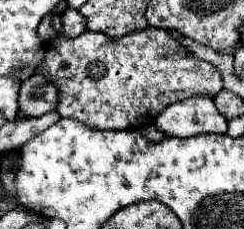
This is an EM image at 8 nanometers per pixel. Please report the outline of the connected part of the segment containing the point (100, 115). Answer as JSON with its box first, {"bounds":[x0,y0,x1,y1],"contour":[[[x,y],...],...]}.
{"bounds":[38,26,224,130],"contour":[[[148,26],[148,28],[144,28],[144,30],[136,30],[136,32],[132,32],[132,34],[126,34],[126,36],[122,36],[122,38],[110,38],[110,36],[106,36],[106,34],[102,34],[102,32],[92,32],[92,30],[86,30],[86,32],[82,32],[80,36],[76,36],[76,38],[62,38],[62,36],[58,36],[56,40],[52,40],[50,44],[48,44],[48,48],[46,48],[46,58],[44,58],[44,62],[42,62],[42,68],[38,68],[42,74],[48,74],[54,82],[56,82],[56,86],[60,88],[60,96],[58,96],[58,114],[62,116],[62,118],[74,118],[74,120],[80,120],[80,122],[84,122],[86,126],[90,126],[90,128],[96,128],[96,130],[138,130],[138,128],[146,128],[146,126],[150,126],[150,124],[154,124],[154,120],[156,120],[156,116],[166,108],[166,106],[170,106],[170,104],[174,104],[174,102],[180,102],[180,100],[186,100],[186,98],[192,98],[192,96],[210,96],[210,98],[214,98],[224,86],[222,86],[222,74],[220,74],[220,70],[212,64],[212,62],[204,62],[204,60],[200,60],[200,58],[196,58],[188,48],[184,48],[184,44],[180,42],[180,40],[176,40],[168,30],[162,30],[162,28],[154,28],[154,26]]]}

